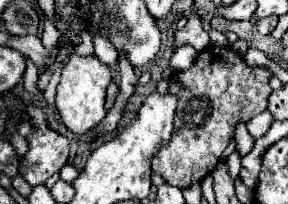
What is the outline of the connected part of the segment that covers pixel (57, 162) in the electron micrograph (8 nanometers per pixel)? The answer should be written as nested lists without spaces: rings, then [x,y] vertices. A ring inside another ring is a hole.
[[[28,107],[28,115],[36,127],[36,133],[28,137],[30,151],[22,157],[20,173],[30,185],[44,185],[48,177],[58,173],[68,161],[68,139],[46,127],[42,109]]]

